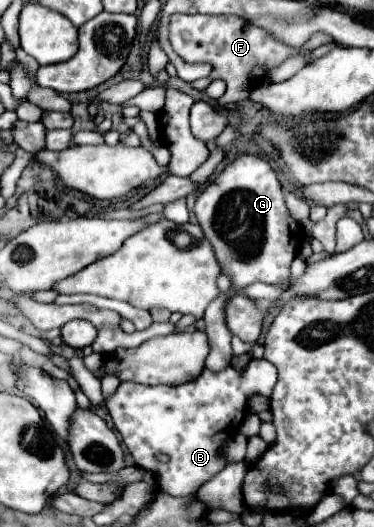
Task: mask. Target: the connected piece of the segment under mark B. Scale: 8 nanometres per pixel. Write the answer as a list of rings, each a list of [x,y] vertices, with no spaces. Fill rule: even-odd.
[[[252,358],[242,370],[234,366],[220,372],[204,370],[194,382],[182,386],[140,386],[122,382],[106,406],[136,466],[156,474],[158,490],[170,496],[192,496],[228,464],[222,456],[222,446],[238,430],[248,400],[254,394],[269,398],[274,386],[276,368],[264,358]],[[156,452],[168,454],[170,460],[160,464],[154,458]]]

